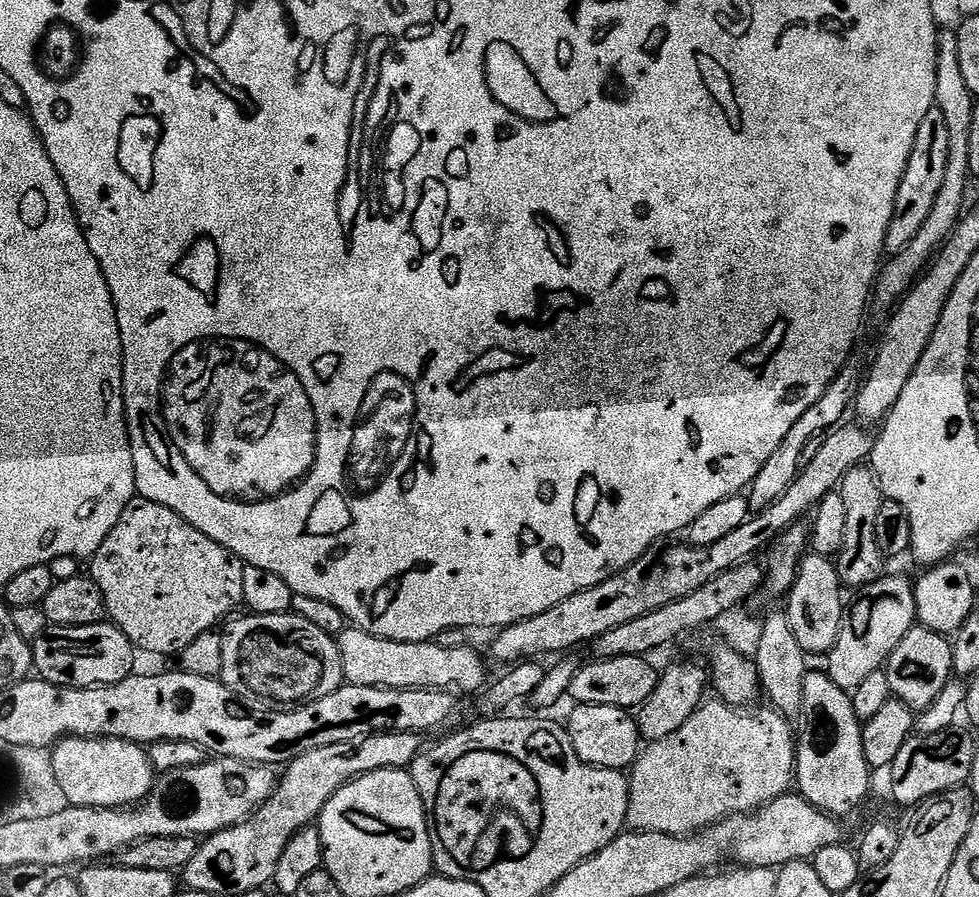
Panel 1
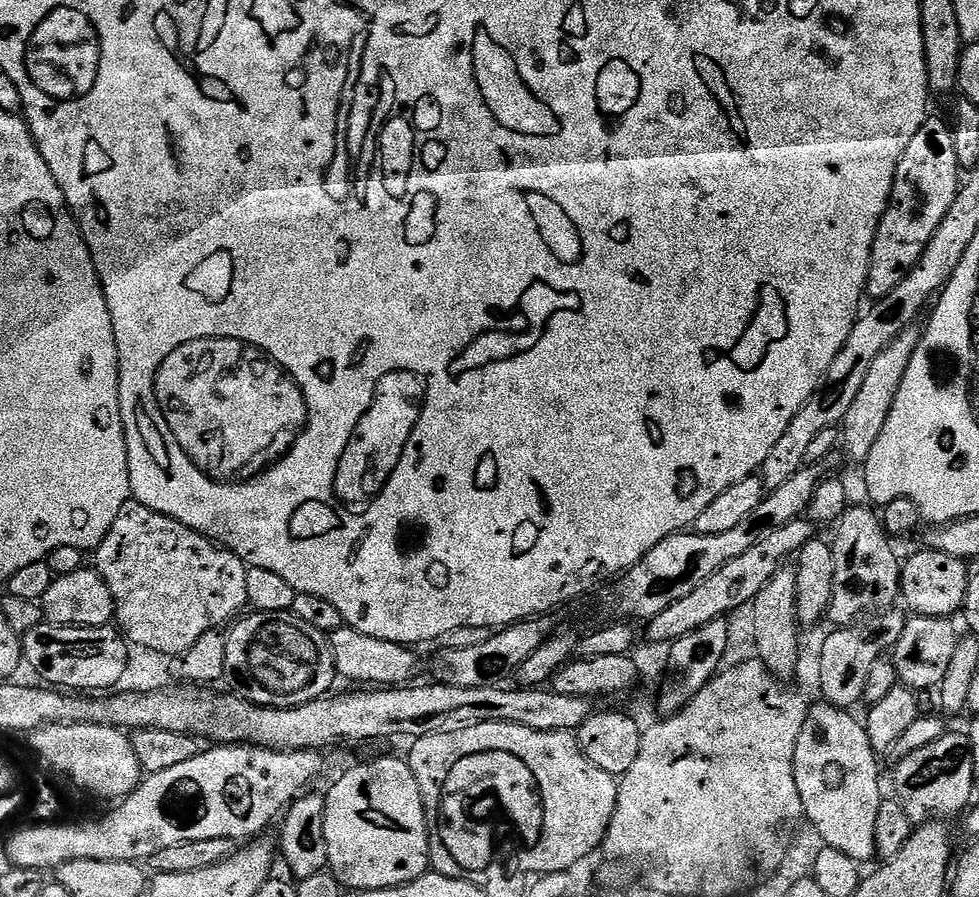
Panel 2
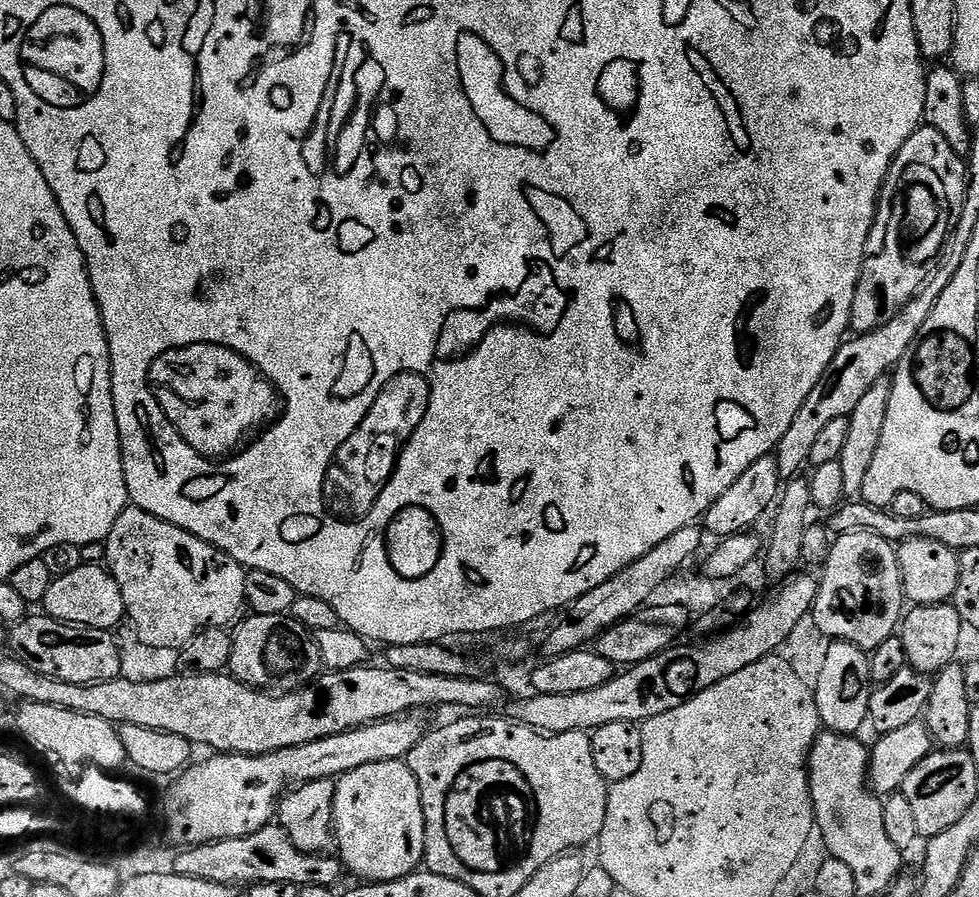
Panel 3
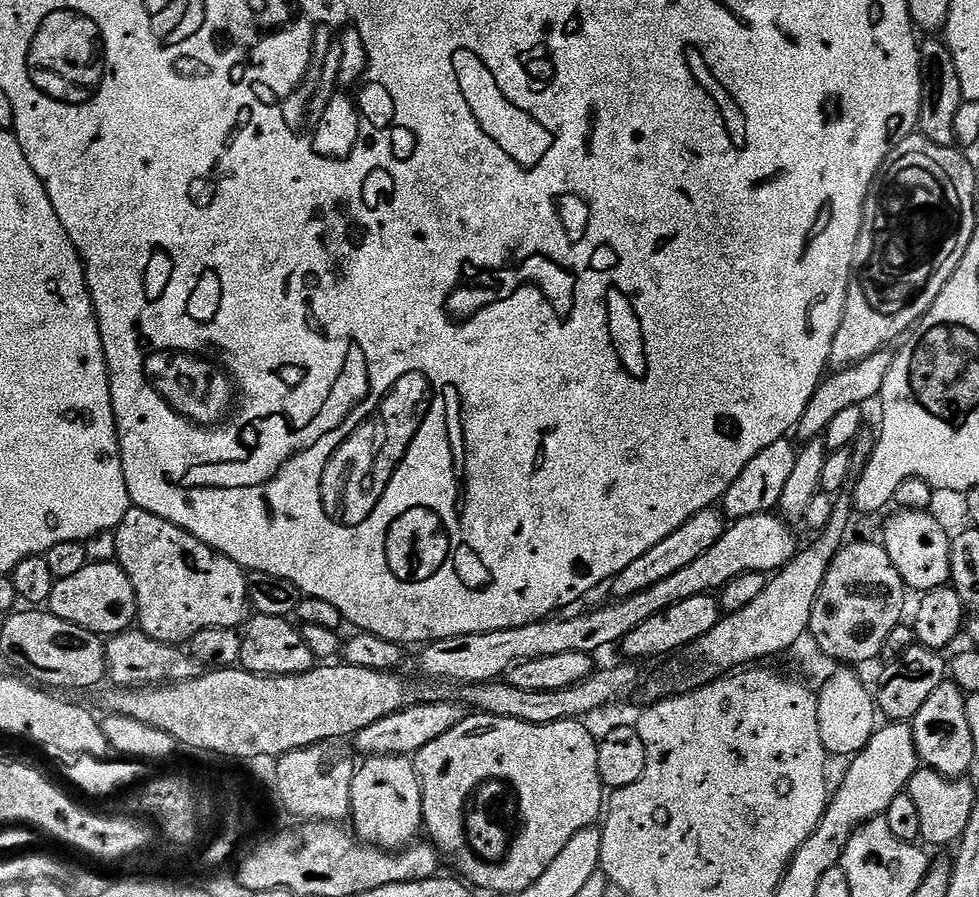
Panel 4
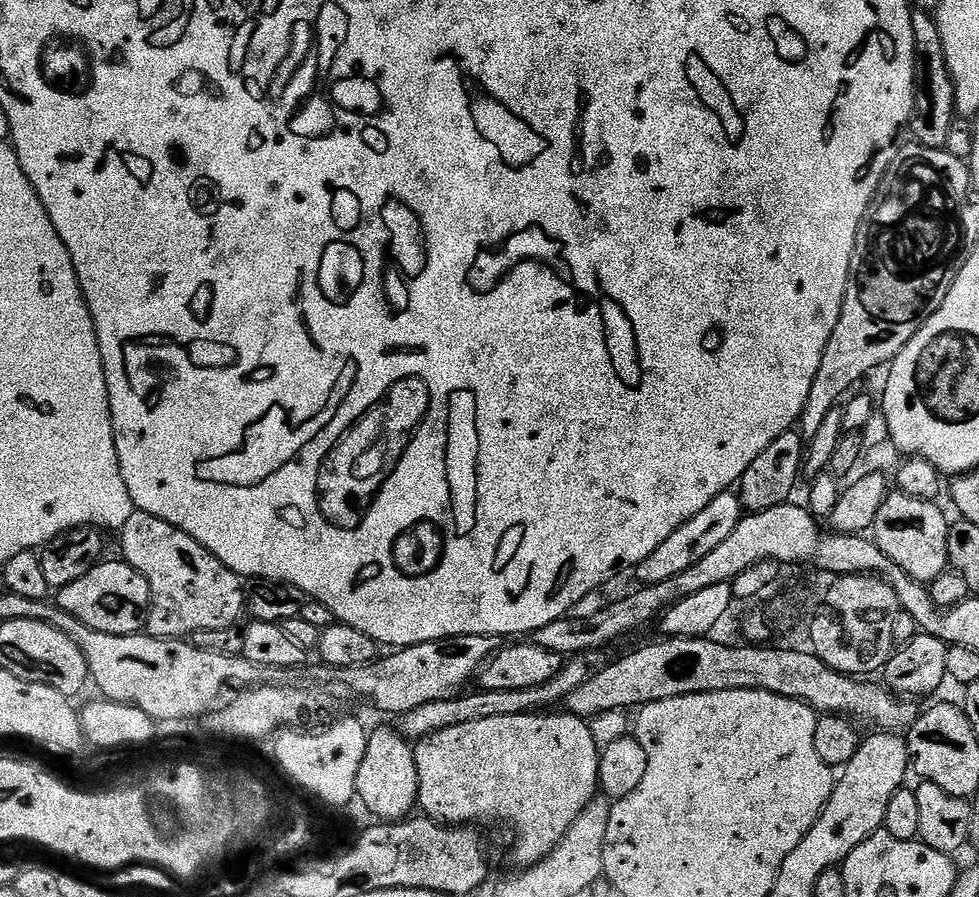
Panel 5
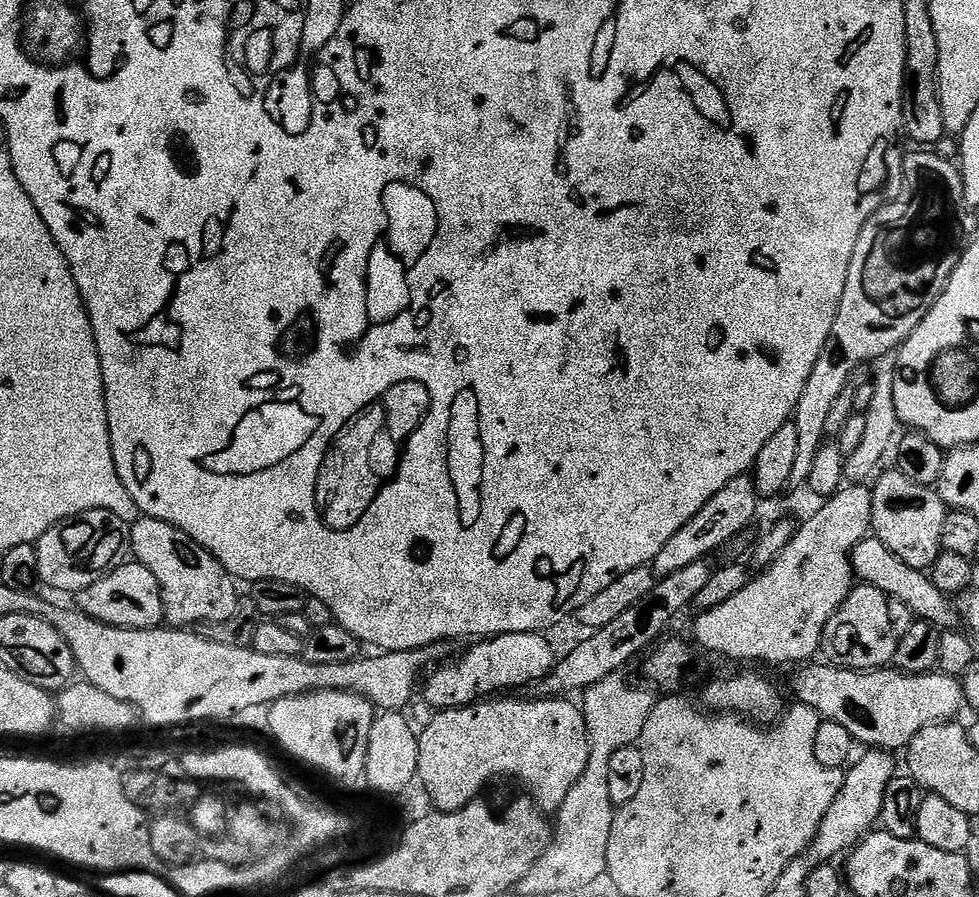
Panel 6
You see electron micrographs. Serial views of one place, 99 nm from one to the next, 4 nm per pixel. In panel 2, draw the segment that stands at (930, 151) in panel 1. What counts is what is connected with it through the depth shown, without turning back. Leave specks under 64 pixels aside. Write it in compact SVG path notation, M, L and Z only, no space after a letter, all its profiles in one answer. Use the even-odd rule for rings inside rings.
M935 118L925 120L922 130L918 130L910 146L906 146L902 162L898 162L892 196L878 226L868 267L866 292L873 301L890 294L890 290L894 290L894 286L898 286L898 282L902 282L908 271L923 258L928 243L942 226L942 218L946 218L946 212L960 190L962 169L954 150L952 133L949 121L947 124Z

